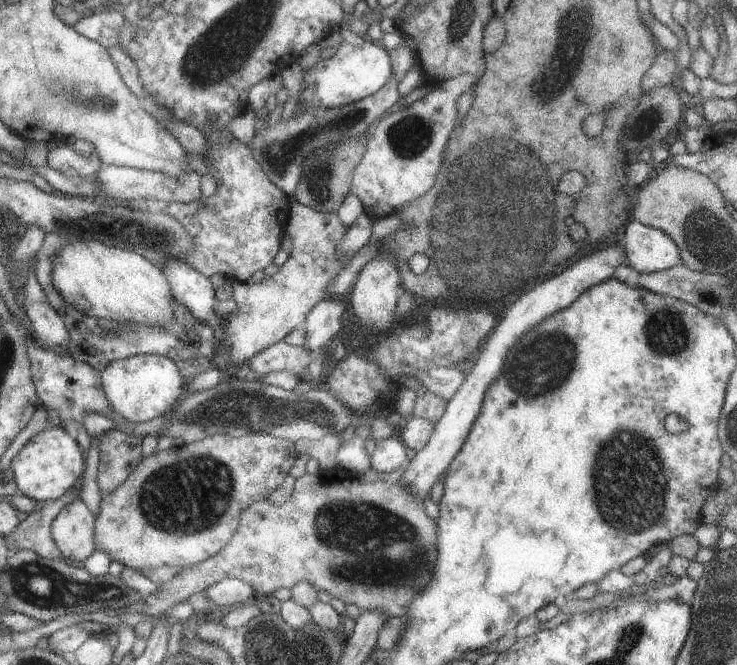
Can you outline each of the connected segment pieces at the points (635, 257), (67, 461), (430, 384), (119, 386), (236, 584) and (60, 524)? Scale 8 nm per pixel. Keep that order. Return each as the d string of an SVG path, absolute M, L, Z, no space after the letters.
M629 220L623 232L625 264L633 270L657 272L681 263L676 244L661 230Z
M63 423L40 430L32 436L10 460L11 472L17 490L33 500L50 501L65 494L81 480L85 454L75 439L64 431Z
M439 366L439 368L423 368L413 372L411 378L417 378L427 392L435 394L443 402L449 402L457 388L463 382L464 374L456 366Z
M138 354L109 362L99 371L101 390L107 404L111 404L125 420L147 422L155 416L163 416L185 394L185 380L169 358L156 354Z
M224 578L201 589L201 594L221 610L243 604L255 598L256 593L249 584L237 578Z
M78 497L52 520L50 535L66 562L83 562L93 552L95 517Z

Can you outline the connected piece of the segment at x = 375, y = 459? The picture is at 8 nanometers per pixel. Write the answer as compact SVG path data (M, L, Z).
M397 434L374 439L375 450L370 454L370 468L379 472L390 472L409 461L410 452Z

